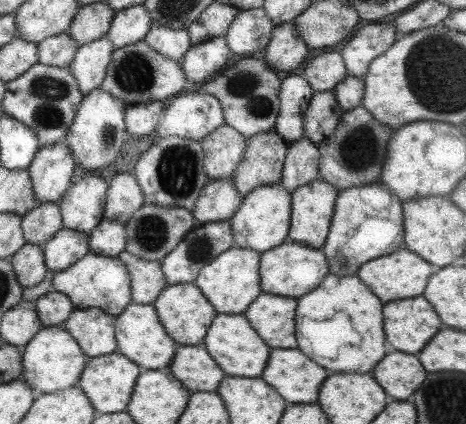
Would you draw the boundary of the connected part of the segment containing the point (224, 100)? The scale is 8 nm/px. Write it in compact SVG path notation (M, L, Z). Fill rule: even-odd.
M245 56L219 70L211 80L199 86L198 92L217 99L222 107L224 124L247 139L257 133L273 130L279 109L278 90L281 76L269 68L265 61Z

